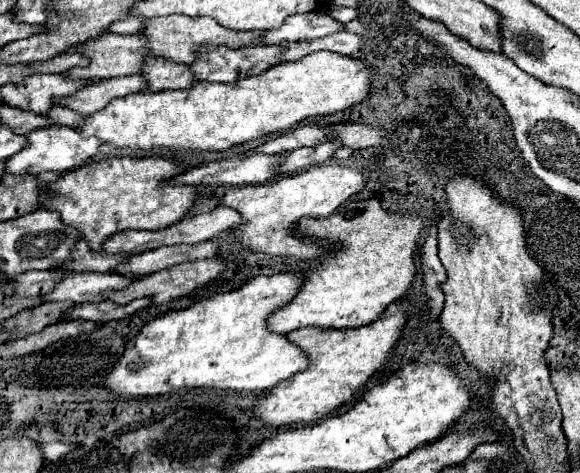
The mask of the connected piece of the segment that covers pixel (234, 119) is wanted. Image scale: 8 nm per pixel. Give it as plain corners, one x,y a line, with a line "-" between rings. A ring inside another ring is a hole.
315,52
309,56
303,56
295,62
283,62
275,68
269,68
267,72
259,76
251,76
247,80
239,82
197,82
195,86
187,90
163,90
163,92
141,92
131,94
125,98
115,98
107,108
91,114
79,130
83,136
97,136
99,140
105,140
105,144
115,144
119,148
141,148
151,150
153,146
163,146
171,150
227,150
235,144
243,144
247,140
255,140
267,134
283,132
295,128
299,122
311,116
327,116
341,110
347,110
355,104
361,104
371,90
375,70
367,66
359,58
335,54
335,52

